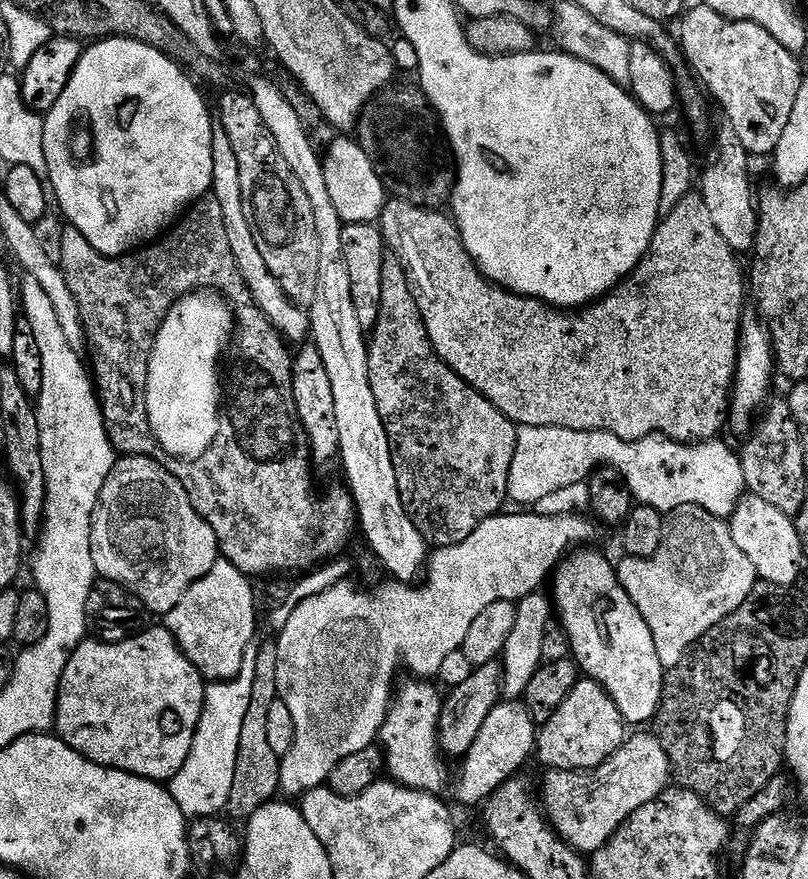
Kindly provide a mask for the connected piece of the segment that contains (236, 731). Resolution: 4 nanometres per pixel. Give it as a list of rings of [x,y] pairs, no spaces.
[[[250,650],[242,662],[242,670],[233,680],[218,680],[205,687],[204,709],[198,722],[198,730],[194,734],[194,746],[190,746],[190,754],[182,770],[178,770],[178,774],[174,774],[174,778],[166,784],[169,794],[174,802],[178,802],[185,818],[220,816],[228,807],[230,789],[234,787],[234,770],[238,766],[238,750],[242,742],[242,722],[246,722],[246,710],[250,710],[250,694],[254,690],[255,669],[256,652]]]

